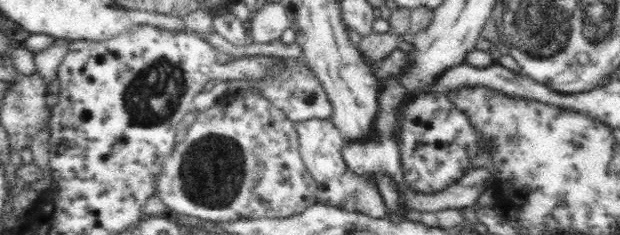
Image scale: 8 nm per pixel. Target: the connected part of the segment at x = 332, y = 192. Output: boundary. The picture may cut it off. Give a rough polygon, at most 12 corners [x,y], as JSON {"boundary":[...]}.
{"boundary":[[331,120],[295,123],[320,202],[390,218],[377,186],[352,172]]}

